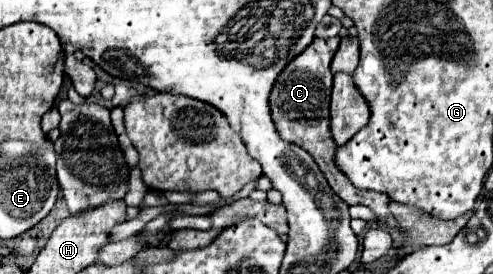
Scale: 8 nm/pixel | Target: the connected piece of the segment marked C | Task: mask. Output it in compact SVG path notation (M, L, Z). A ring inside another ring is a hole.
M340 36L334 38L316 38L302 54L298 54L278 76L272 94L270 94L270 108L272 108L272 118L276 122L276 128L280 136L288 142L296 142L302 146L306 152L312 154L312 158L318 162L322 174L326 176L330 188L346 202L346 204L364 204L368 206L374 214L378 224L402 230L396 222L396 218L388 210L388 196L380 192L370 192L370 190L358 190L354 184L342 174L342 170L334 162L334 154L338 146L332 142L330 134L330 92L332 92L332 72L330 72L330 62L338 50Z

